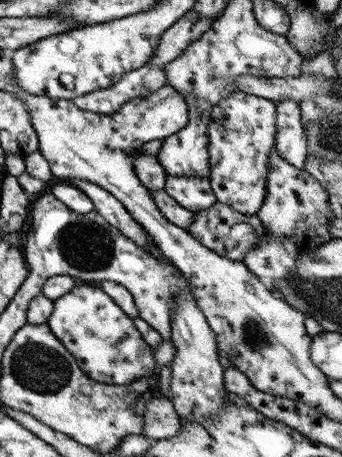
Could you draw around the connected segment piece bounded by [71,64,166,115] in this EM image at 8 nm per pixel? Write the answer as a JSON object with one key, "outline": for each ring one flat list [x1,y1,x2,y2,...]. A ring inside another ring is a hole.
{"outline":[[143,65,121,75,109,88,81,94,71,103,79,109,99,115,116,112,123,103,135,97,147,97,153,90,166,84,162,69]]}

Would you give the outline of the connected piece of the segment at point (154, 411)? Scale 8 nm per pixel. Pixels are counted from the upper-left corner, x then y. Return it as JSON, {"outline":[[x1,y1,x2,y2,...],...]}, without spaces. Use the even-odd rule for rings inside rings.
{"outline":[[159,394,145,403,140,434,149,441,174,437,179,430,178,418,172,402]]}

